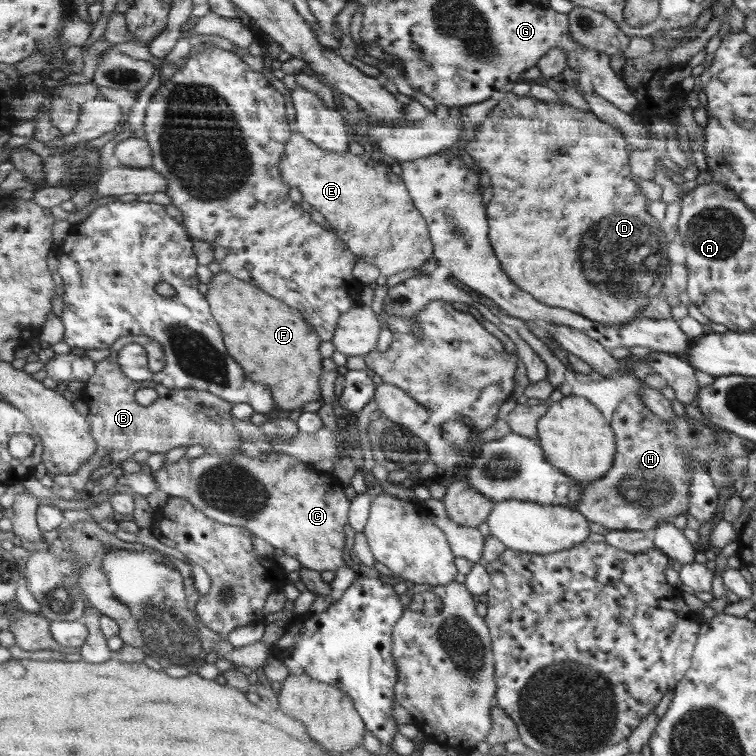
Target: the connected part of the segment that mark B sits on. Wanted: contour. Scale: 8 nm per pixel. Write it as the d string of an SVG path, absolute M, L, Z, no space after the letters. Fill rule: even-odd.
M130 335L125 336L124 339L118 339L115 343L112 343L112 346L109 348L110 355L107 359L104 359L100 362L95 362L95 374L92 375L92 378L89 378L87 381L87 386L84 388L84 401L89 405L89 408L91 409L89 412L89 420L92 422L92 432L95 433L96 437L96 444L99 444L100 452L96 452L94 458L88 462L88 464L83 465L82 470L76 472L76 474L66 474L66 475L56 475L54 480L57 484L64 486L70 486L73 487L76 490L84 490L86 486L88 486L88 482L90 482L90 476L94 470L97 468L100 468L101 461L104 456L110 455L110 462L120 462L123 460L128 460L128 458L131 458L133 454L136 454L136 452L140 452L140 450L147 450L150 453L167 453L169 450L172 450L172 448L187 448L188 446L196 446L196 444L200 444L200 446L204 447L205 454L240 454L241 449L240 446L242 446L242 438L240 437L240 432L234 427L234 422L232 421L232 406L233 402L229 400L224 400L223 397L216 396L215 393L210 394L208 391L197 391L192 388L182 388L182 389L176 389L176 388L168 388L167 385L158 384L152 380L146 380L146 381L138 381L132 380L127 377L127 375L122 371L122 369L119 367L119 352L123 350L123 346L126 344L127 341L132 341L136 344L140 344L140 346L144 347L144 350L147 352L147 362L148 362L148 368L152 370L152 372L158 372L159 370L162 370L164 368L164 364L166 364L166 361L164 361L164 349L162 349L162 344L160 342L156 341L154 338L150 338L150 336L146 335ZM144 387L152 387L157 392L157 399L152 402L152 404L149 404L148 406L142 406L136 399L135 394L136 391L140 390Z

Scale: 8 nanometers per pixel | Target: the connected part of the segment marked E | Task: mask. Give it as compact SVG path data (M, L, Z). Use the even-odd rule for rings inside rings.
M293 132L279 168L282 180L302 192L303 200L326 218L359 261L374 264L382 276L420 267L435 254L427 221L411 199L406 182L390 166L372 160L369 151L360 156L330 152Z

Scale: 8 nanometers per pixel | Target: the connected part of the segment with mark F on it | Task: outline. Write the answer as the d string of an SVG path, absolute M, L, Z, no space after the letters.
M222 270L212 275L208 288L207 297L211 301L211 313L220 323L227 351L232 352L232 356L236 356L240 364L244 364L244 372L248 372L248 379L267 384L271 388L276 410L298 412L296 406L302 406L306 402L317 404L322 374L322 358L318 354L318 346L322 346L323 339L303 314L256 285Z

